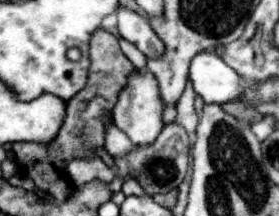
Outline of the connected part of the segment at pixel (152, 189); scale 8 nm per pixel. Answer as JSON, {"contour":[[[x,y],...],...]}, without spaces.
{"contour":[[[169,122],[169,124],[163,126],[161,134],[157,136],[157,140],[153,144],[135,146],[125,156],[113,156],[113,162],[117,166],[115,176],[121,178],[123,182],[129,180],[129,178],[135,178],[141,184],[141,188],[145,190],[145,194],[149,194],[149,196],[167,194],[183,182],[187,168],[189,168],[189,138],[187,138],[187,132],[181,124]]]}

